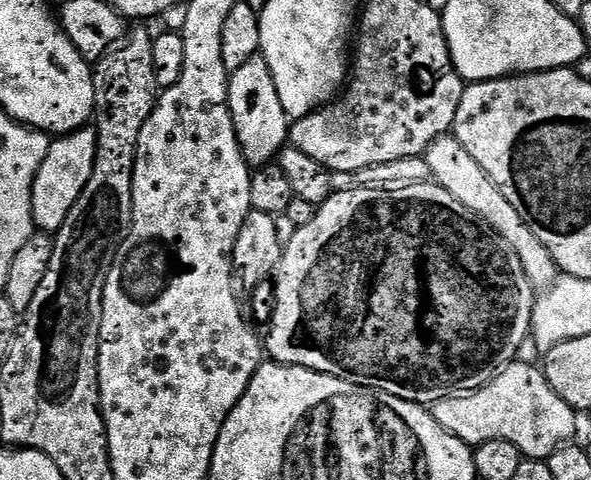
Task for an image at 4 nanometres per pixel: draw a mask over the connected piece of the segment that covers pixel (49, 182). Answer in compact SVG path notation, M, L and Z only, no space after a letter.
M89 125L50 142L47 157L43 157L43 165L39 165L39 173L35 173L31 189L33 226L38 232L55 233L61 228L63 221L67 221L67 213L71 213L75 201L79 201L79 193L83 193L83 189L87 189L87 181L91 181L96 152L97 133Z

